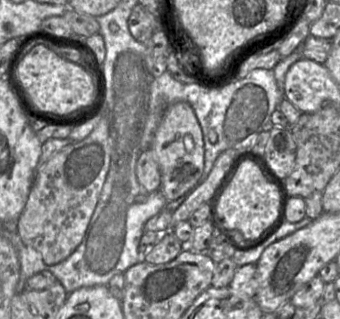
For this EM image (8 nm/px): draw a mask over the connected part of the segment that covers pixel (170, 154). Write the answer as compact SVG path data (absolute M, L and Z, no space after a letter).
M184 101L174 103L164 112L149 148L159 166L159 192L168 201L177 200L196 187L204 170L204 140L199 121L192 106Z

